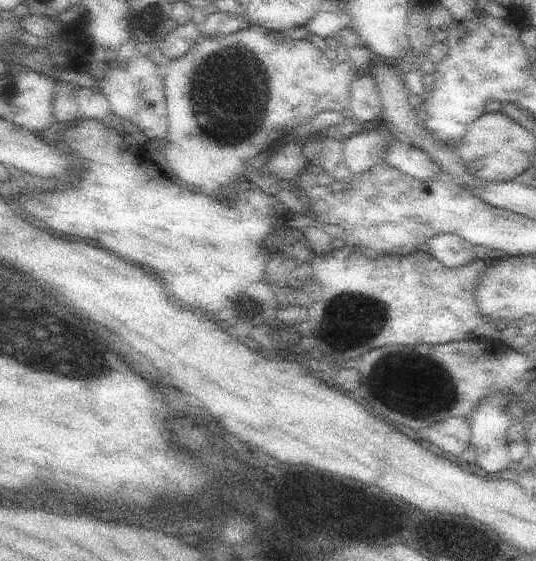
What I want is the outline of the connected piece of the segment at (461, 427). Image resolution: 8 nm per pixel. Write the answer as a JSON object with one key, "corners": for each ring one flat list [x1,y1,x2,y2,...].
{"corners":[[449,417,436,422,428,429,418,430,418,434,419,438,429,440,431,444,455,456,461,457,465,450,471,448,471,426,465,417]]}

